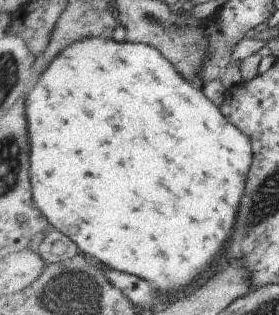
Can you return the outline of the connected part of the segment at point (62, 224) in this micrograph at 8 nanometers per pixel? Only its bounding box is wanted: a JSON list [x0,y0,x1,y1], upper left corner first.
[28,38,254,298]

